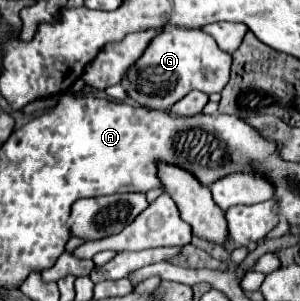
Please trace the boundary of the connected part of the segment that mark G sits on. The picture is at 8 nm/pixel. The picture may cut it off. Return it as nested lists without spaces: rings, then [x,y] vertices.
[[[172,29],[156,35],[124,81],[128,97],[150,109],[170,109],[192,89],[206,95],[220,93],[230,79],[232,55],[218,49],[216,41],[200,29]]]

